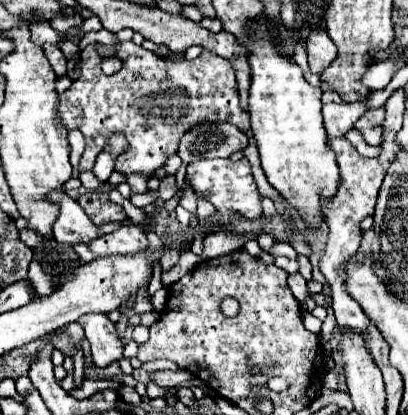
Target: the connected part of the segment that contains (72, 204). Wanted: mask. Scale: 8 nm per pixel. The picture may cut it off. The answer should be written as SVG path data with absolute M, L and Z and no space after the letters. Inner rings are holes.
M50 193L50 199L56 205L60 205L60 215L54 223L54 237L58 243L88 245L90 241L102 235L102 231L88 219L84 209L74 199L70 199L66 193Z

